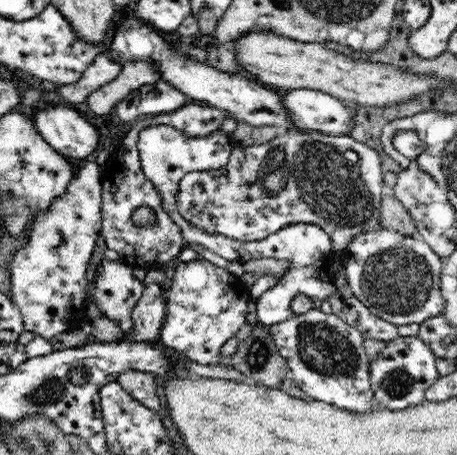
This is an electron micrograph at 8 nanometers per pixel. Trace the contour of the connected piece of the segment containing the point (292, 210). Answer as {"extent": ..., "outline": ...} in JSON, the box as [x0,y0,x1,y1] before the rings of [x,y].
{"extent":[177,131,383,253],"outline":[[[284,131],[264,144],[234,146],[228,162],[218,170],[188,173],[179,184],[177,208],[179,214],[198,229],[242,242],[264,240],[286,225],[317,224],[330,235],[334,252],[342,253],[358,234],[382,230],[383,171],[382,154],[352,136],[328,136],[318,131]]]}

